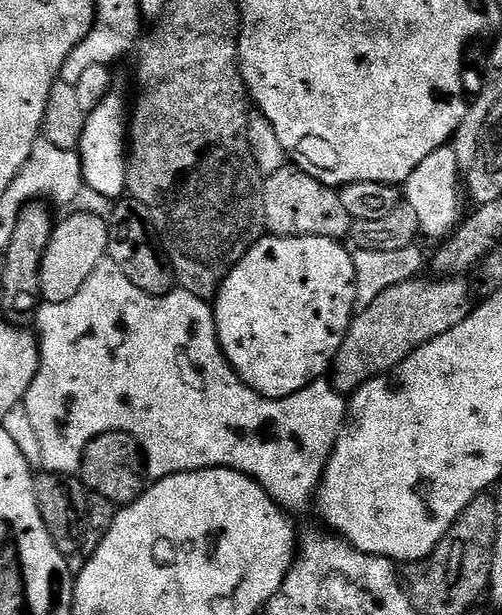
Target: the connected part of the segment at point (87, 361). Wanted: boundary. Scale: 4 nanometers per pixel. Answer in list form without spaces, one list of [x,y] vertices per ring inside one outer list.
[[[107,257],[101,261],[98,269],[94,269],[94,273],[90,273],[86,285],[82,285],[82,289],[78,289],[78,293],[74,293],[70,301],[44,303],[34,316],[35,323],[34,331],[40,341],[40,368],[22,405],[26,413],[30,413],[30,421],[34,425],[42,448],[40,467],[44,471],[53,471],[55,475],[75,476],[82,465],[86,445],[90,445],[94,437],[107,431],[124,431],[127,435],[133,435],[140,443],[149,480],[165,479],[187,471],[201,471],[207,467],[225,467],[255,479],[258,485],[262,485],[262,489],[266,489],[266,493],[274,502],[279,503],[289,512],[295,513],[299,507],[304,507],[307,503],[309,506],[313,502],[316,489],[324,478],[324,470],[330,461],[332,450],[348,414],[348,399],[341,395],[327,378],[315,379],[310,385],[306,385],[298,393],[285,399],[268,399],[258,394],[245,385],[240,380],[240,374],[228,364],[228,359],[220,347],[220,339],[216,336],[216,316],[213,308],[205,300],[194,297],[194,293],[183,289],[174,289],[169,295],[142,293],[142,289],[135,287],[130,277],[126,277],[126,273],[122,273],[122,269],[118,269],[118,265],[114,265],[114,261]]]

